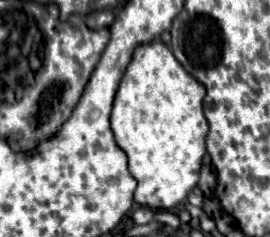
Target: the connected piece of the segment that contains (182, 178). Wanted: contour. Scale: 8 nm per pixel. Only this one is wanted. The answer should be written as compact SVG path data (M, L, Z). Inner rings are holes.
M160 40L150 44L142 44L136 48L130 66L126 68L120 88L114 98L112 108L112 132L116 136L118 146L128 156L128 170L136 178L138 186L134 190L134 200L140 206L148 206L152 210L168 210L182 204L192 188L198 184L198 174L202 168L202 158L206 154L206 134L208 122L204 118L202 100L204 100L204 84L196 82L182 66L176 62L174 54Z

